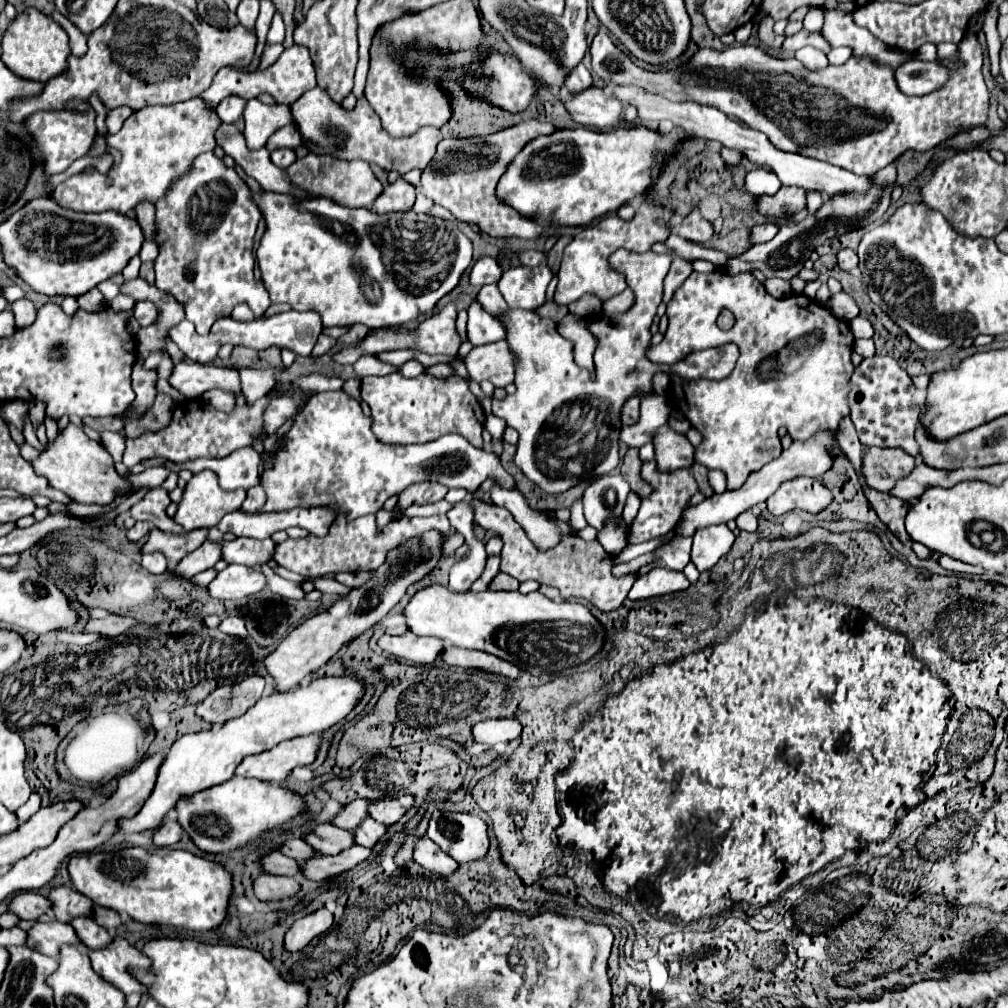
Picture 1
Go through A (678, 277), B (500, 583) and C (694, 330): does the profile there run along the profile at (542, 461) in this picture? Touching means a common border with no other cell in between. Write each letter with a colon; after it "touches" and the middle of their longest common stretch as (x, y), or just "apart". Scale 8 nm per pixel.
A: touches (663, 280)
B: apart
C: touches (689, 354)

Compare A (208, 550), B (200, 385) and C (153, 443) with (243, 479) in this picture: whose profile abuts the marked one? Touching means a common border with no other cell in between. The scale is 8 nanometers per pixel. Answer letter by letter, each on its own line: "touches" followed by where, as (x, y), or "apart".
A: apart
B: apart
C: touches (208, 457)

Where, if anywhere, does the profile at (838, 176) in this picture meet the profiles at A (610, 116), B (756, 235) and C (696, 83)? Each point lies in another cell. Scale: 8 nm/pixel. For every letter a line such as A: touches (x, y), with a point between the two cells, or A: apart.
A: touches (616, 97)
B: apart
C: touches (742, 124)

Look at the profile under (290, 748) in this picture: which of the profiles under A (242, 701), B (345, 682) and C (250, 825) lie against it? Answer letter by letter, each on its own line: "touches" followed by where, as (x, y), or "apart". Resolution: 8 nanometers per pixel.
A: apart
B: touches (272, 747)
C: touches (257, 779)

